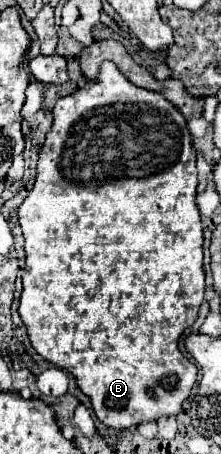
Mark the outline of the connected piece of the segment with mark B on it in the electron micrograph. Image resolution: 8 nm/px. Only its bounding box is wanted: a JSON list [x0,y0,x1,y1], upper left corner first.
[18,62,204,430]

